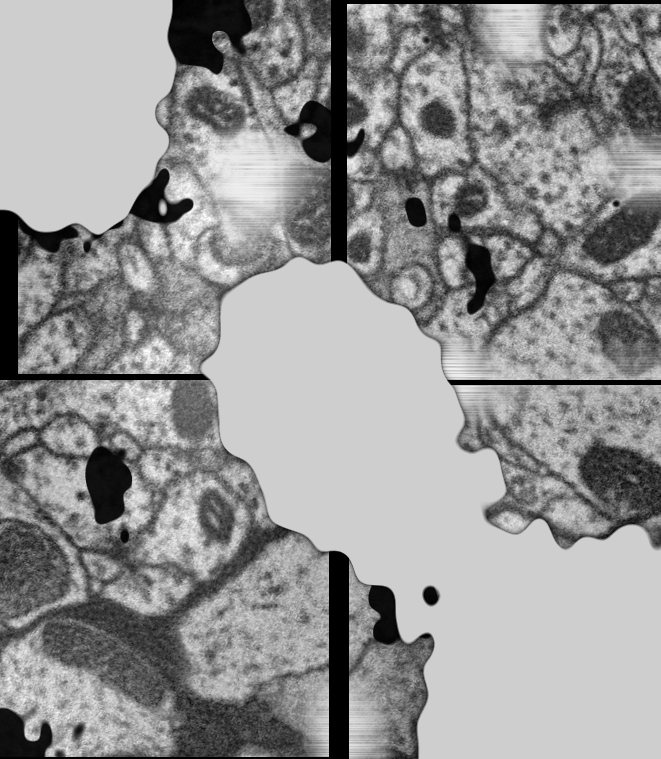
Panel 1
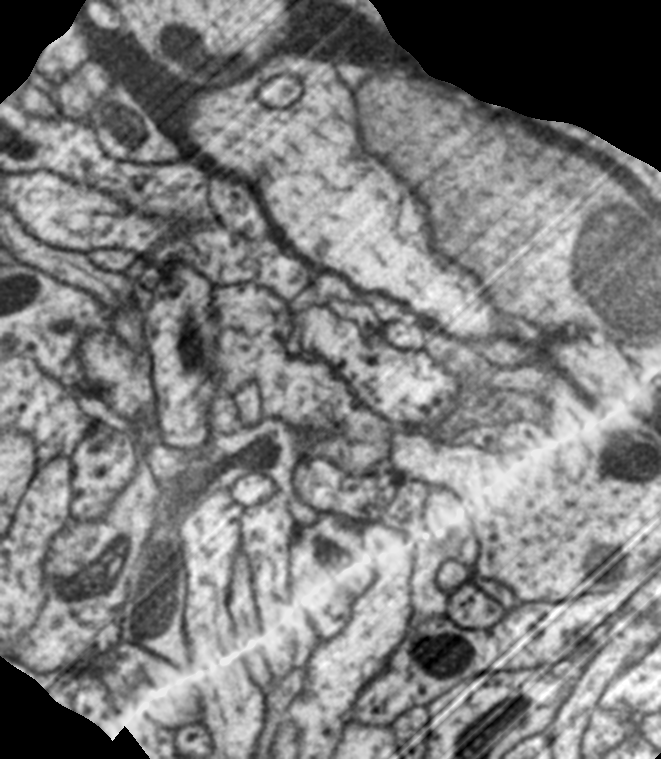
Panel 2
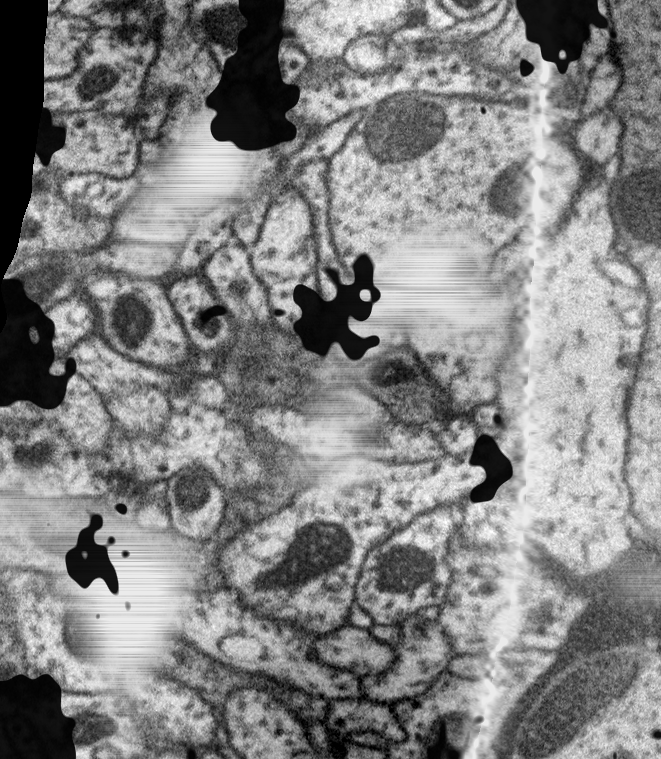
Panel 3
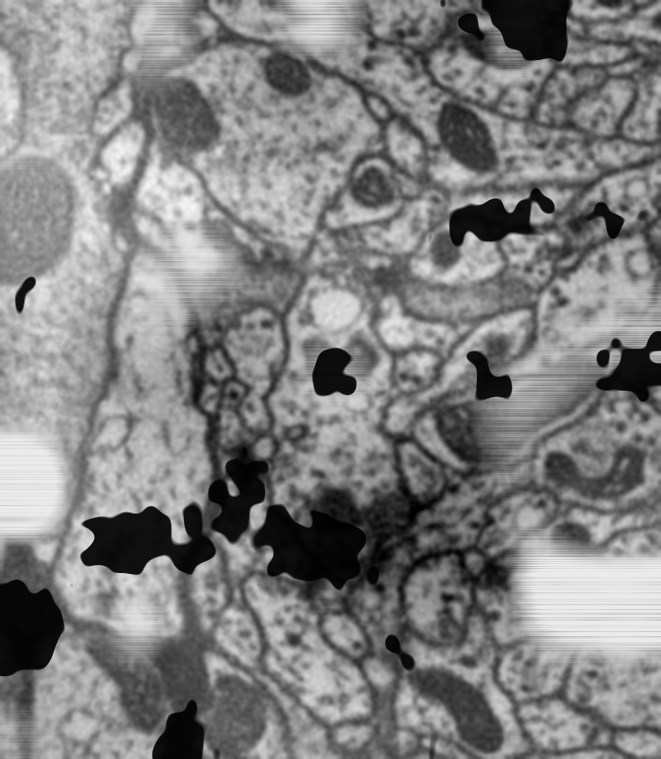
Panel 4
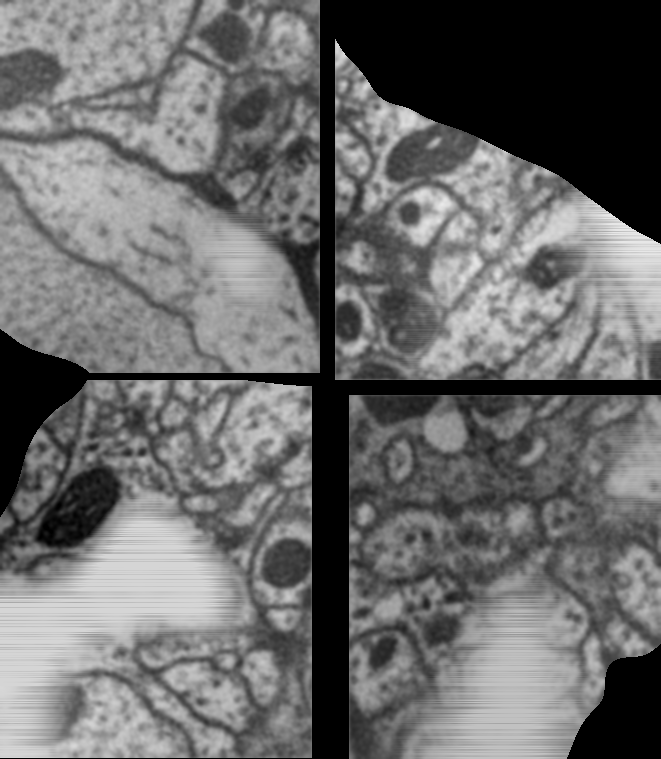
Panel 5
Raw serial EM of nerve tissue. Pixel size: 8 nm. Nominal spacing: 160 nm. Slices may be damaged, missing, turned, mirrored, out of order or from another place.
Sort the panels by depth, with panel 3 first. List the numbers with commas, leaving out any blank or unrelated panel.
3, 5, 1, 4, 2

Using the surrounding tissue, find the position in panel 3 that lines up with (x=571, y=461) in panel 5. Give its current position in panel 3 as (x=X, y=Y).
(x=196, y=572)

